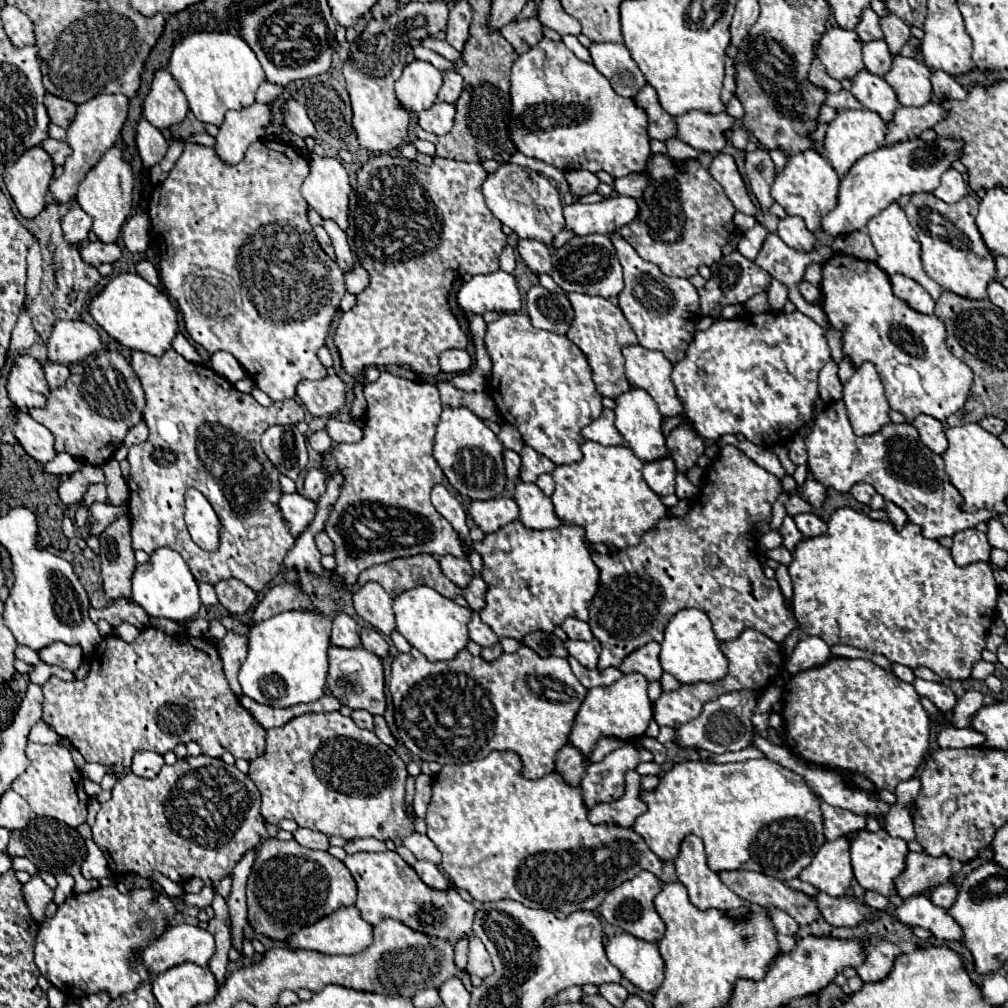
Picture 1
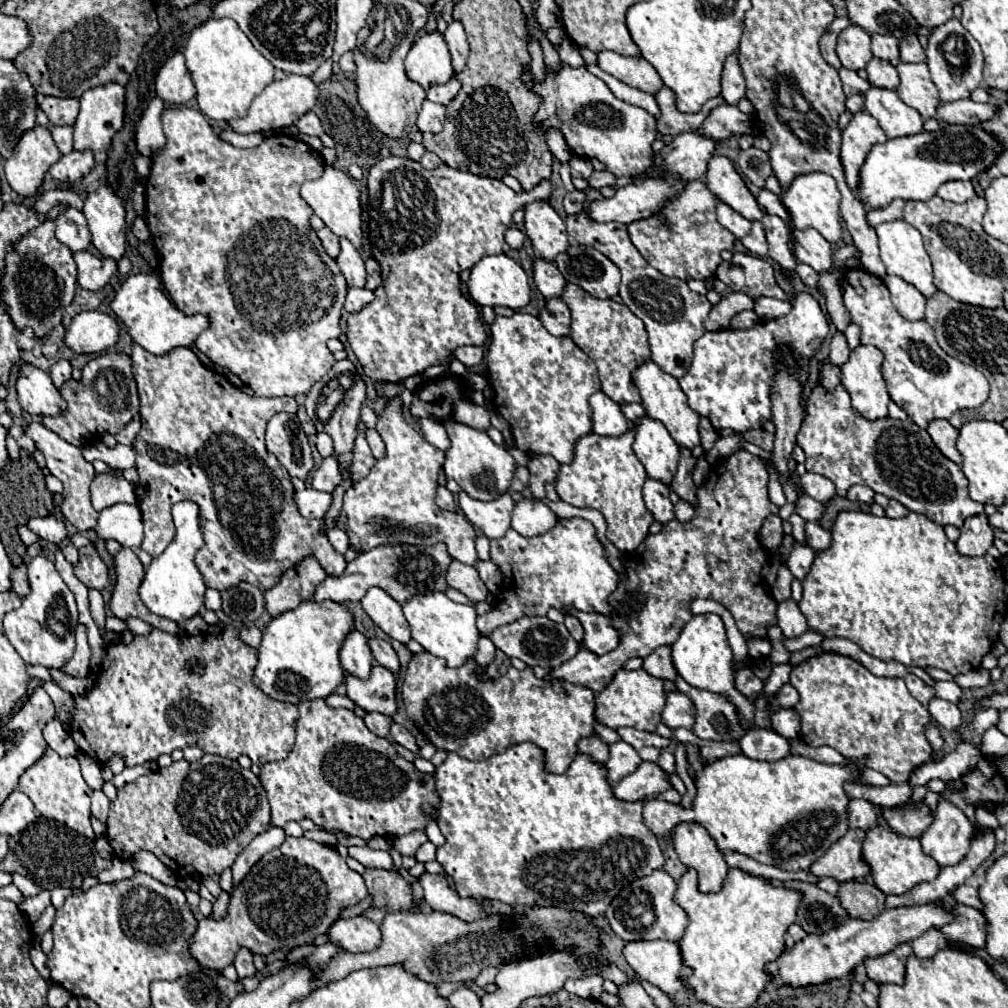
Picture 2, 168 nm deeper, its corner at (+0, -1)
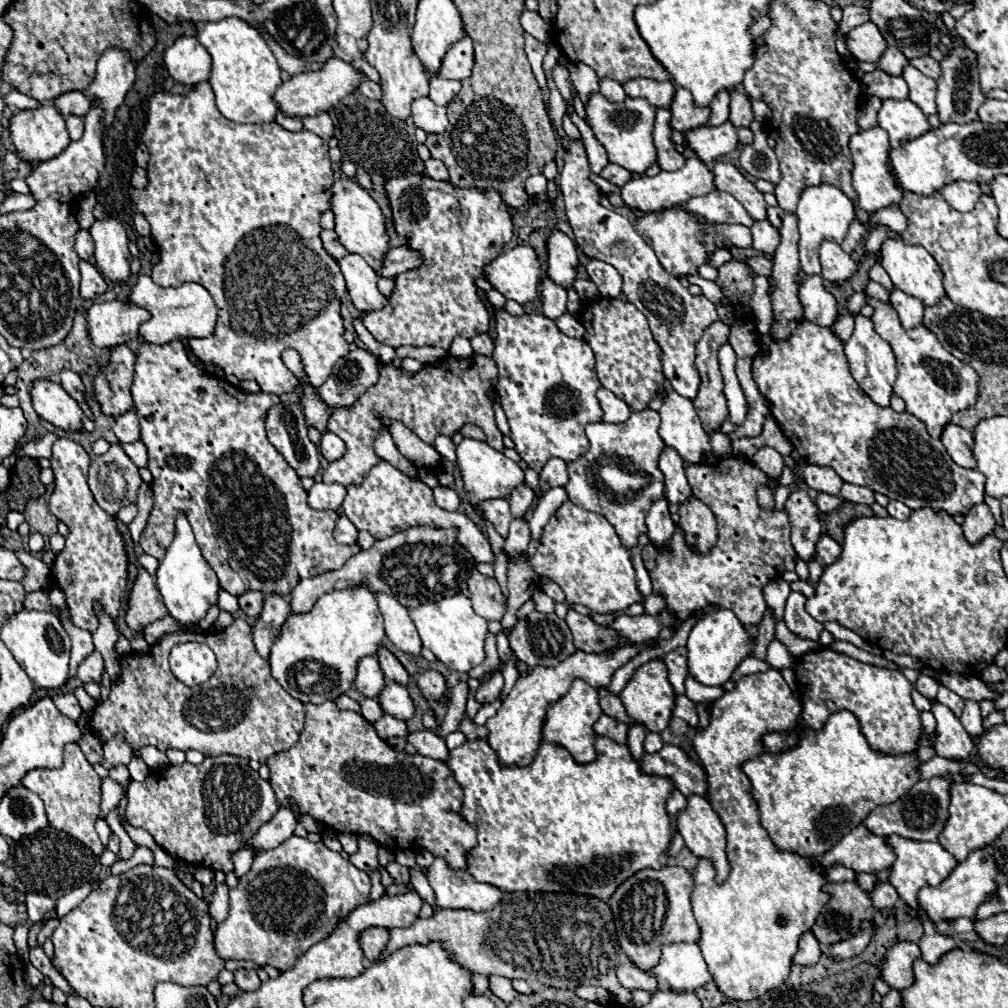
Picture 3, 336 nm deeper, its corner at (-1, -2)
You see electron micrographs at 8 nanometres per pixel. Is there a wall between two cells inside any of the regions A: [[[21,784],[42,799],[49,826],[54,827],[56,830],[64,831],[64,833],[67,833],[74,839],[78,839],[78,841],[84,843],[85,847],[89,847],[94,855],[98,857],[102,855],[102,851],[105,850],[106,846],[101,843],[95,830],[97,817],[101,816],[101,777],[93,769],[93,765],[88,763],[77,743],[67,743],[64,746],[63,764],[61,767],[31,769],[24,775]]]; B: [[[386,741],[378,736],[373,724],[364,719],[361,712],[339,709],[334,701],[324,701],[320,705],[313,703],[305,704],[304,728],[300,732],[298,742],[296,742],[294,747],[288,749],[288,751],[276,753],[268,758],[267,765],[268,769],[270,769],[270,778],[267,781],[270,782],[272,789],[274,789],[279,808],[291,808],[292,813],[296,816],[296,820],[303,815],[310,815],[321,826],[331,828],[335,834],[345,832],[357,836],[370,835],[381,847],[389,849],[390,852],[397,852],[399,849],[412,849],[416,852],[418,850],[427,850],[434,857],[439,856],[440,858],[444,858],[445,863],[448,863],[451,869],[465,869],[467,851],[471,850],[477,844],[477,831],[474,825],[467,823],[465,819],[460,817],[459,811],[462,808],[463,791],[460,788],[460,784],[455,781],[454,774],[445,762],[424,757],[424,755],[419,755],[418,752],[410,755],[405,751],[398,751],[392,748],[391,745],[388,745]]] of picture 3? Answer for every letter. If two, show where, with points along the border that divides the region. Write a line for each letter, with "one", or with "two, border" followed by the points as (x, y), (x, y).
A: one
B: one

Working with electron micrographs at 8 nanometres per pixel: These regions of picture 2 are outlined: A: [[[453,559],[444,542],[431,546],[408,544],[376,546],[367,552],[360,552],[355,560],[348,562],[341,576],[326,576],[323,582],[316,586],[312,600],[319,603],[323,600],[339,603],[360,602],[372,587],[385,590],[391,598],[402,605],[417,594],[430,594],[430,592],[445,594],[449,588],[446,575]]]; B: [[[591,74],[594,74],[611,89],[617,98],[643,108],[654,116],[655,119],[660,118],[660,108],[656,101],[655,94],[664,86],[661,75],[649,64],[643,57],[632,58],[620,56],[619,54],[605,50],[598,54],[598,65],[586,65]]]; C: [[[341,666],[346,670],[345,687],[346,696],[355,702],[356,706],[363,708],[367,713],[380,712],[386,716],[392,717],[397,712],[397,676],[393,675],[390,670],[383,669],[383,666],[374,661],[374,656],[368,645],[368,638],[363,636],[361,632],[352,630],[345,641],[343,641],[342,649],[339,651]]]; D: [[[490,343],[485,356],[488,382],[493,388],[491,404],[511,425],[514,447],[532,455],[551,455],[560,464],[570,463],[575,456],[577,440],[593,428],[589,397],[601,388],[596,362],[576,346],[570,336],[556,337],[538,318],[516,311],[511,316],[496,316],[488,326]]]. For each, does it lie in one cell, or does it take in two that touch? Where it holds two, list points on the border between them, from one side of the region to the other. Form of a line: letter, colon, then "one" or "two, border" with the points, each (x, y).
A: one
B: two, border (598, 64), (604, 71), (624, 83), (654, 95)
C: two, border (375, 662), (370, 669), (367, 679), (353, 676), (348, 672), (346, 673)
D: one

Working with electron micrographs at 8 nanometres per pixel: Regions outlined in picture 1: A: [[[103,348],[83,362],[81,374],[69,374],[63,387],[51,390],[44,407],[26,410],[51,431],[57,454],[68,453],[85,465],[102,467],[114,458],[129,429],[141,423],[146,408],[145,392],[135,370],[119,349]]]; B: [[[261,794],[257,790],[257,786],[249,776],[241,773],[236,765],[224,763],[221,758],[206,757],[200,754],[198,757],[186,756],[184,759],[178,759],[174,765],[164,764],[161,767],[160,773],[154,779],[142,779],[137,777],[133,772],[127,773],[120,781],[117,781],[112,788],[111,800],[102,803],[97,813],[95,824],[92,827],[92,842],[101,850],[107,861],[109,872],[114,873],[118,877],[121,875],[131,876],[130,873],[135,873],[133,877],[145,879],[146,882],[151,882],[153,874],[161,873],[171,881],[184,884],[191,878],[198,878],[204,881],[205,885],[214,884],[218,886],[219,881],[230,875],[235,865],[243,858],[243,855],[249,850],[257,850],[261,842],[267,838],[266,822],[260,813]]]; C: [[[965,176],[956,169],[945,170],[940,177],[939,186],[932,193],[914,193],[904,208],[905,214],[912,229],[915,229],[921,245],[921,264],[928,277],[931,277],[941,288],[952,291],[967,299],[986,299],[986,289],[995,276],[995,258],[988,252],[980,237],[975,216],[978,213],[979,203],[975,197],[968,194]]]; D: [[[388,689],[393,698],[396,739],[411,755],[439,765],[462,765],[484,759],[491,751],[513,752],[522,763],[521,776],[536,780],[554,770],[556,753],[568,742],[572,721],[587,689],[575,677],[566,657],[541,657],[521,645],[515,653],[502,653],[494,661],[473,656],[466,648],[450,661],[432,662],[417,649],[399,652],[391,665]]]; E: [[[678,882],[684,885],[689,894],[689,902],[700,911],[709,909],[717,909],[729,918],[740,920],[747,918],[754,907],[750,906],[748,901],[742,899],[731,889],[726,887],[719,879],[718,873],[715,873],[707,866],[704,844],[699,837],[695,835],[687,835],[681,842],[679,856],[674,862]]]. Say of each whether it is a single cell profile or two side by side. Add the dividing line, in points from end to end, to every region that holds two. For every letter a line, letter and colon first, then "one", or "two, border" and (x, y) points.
A: one
B: one
C: two, border (931, 193), (950, 203), (968, 194)
D: one
E: one

